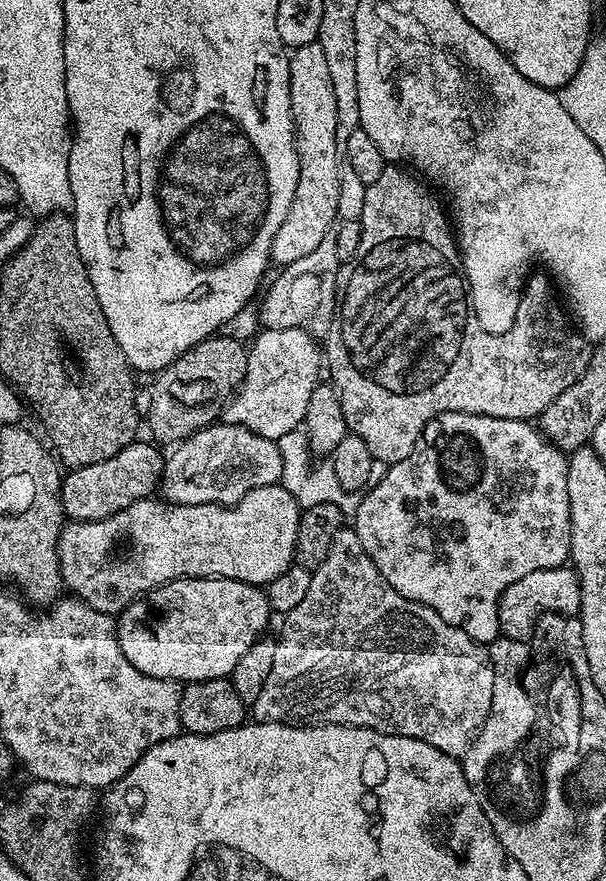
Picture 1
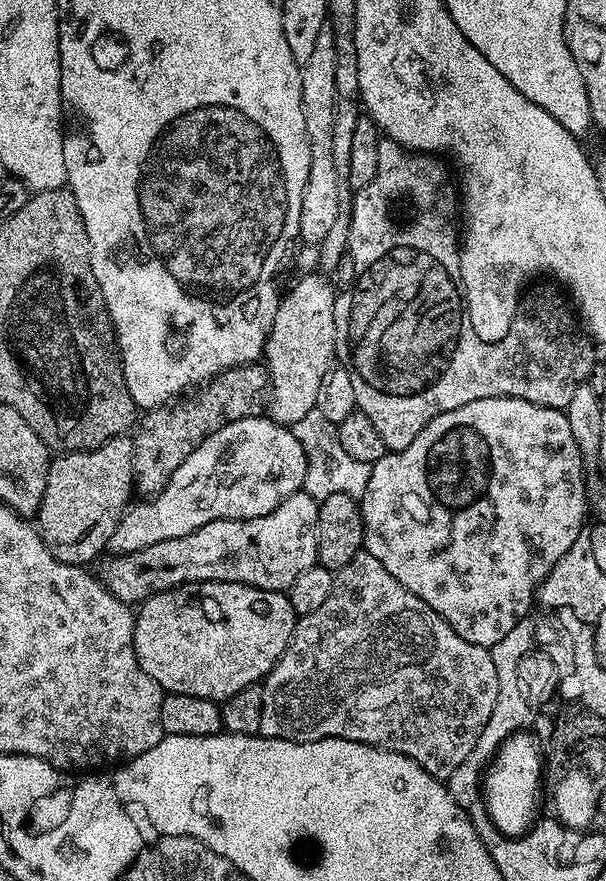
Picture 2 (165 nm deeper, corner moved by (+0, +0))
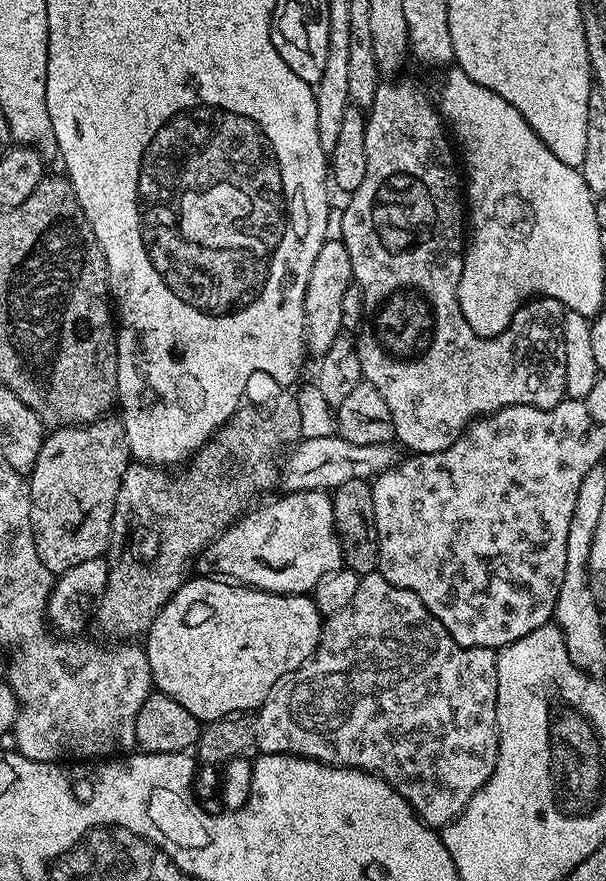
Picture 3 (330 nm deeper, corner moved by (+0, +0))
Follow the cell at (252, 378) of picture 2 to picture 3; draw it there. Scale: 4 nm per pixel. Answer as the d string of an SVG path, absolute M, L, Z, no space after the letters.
M289 394L289 396L276 396L269 404L260 404L257 408L247 408L247 406L237 408L236 413L229 418L228 423L223 424L219 432L217 432L199 452L195 453L191 460L187 461L186 467L183 470L180 470L185 470L185 472L180 472L177 476L171 476L171 474L168 473L171 471L165 470L160 466L142 464L139 462L129 463L128 469L122 474L122 482L118 486L118 494L114 498L112 533L108 539L108 550L106 553L108 562L108 585L104 589L103 594L99 596L98 603L95 605L95 608L97 607L97 626L100 627L106 635L117 636L115 639L120 642L131 641L133 638L136 638L139 632L140 635L147 633L148 627L152 625L152 620L162 610L162 606L166 606L166 602L170 602L170 598L184 585L185 580L189 579L190 569L193 567L196 557L203 552L208 543L211 542L211 540L215 540L217 536L221 536L231 524L235 524L245 512L249 511L254 504L252 499L254 499L259 492L264 492L271 484L275 485L277 483L278 461L281 459L282 453L289 446L295 445L301 437L303 437L302 417L299 413L298 402L296 401L295 395Z

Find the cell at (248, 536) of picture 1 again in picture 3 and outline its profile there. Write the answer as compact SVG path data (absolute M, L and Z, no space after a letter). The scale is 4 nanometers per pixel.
M327 491L289 492L281 500L253 507L244 513L235 524L231 524L221 536L211 540L203 552L196 557L194 568L201 577L223 578L249 588L260 588L263 592L281 594L308 594L323 575L341 567L342 550L334 522L334 506Z

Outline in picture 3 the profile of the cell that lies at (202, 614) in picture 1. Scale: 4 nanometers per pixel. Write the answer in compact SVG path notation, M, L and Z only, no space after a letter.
M189 578L184 585L175 592L162 606L162 610L152 620L152 625L148 627L146 639L148 644L143 645L144 652L148 655L148 665L152 671L152 683L161 692L172 696L178 706L184 706L194 714L194 718L201 722L211 722L214 720L227 720L229 716L237 714L248 714L259 709L264 699L272 692L272 688L283 676L289 676L294 670L298 670L316 652L316 647L320 641L320 630L322 627L322 617L316 609L313 597L308 594L281 594L279 592L263 592L260 588L249 588L241 586L235 582L229 582L223 578Z

